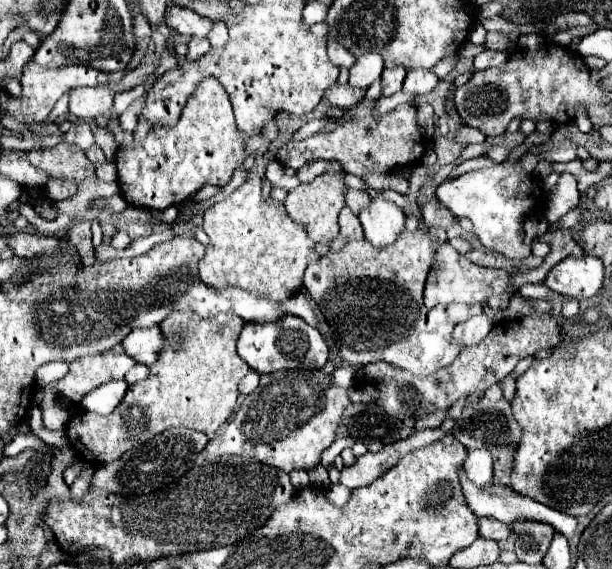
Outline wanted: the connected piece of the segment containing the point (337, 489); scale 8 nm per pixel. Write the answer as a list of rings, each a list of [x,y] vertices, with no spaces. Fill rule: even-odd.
[[[332,484],[330,488],[328,488],[328,498],[330,498],[330,502],[332,504],[336,504],[336,506],[344,506],[346,502],[348,502],[348,498],[350,498],[350,488],[346,488],[346,486],[342,486],[342,484]]]

